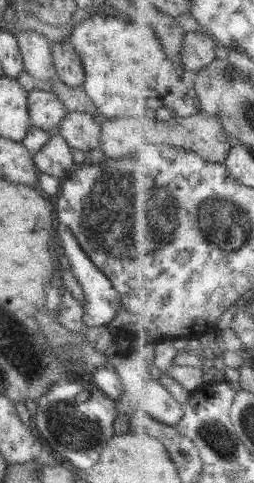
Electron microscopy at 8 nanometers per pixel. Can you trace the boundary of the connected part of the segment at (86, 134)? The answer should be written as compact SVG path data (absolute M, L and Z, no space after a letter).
M66 112L57 133L69 147L75 147L86 155L91 149L100 147L100 124L96 124L93 117L86 113Z

